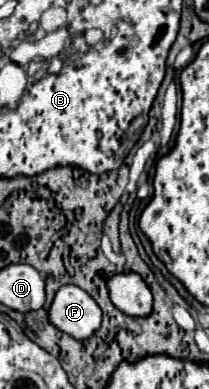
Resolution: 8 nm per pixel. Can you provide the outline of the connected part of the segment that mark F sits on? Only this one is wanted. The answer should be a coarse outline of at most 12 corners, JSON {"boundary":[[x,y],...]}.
{"boundary":[[77,285],[61,287],[49,321],[79,341],[101,327],[101,307]]}

